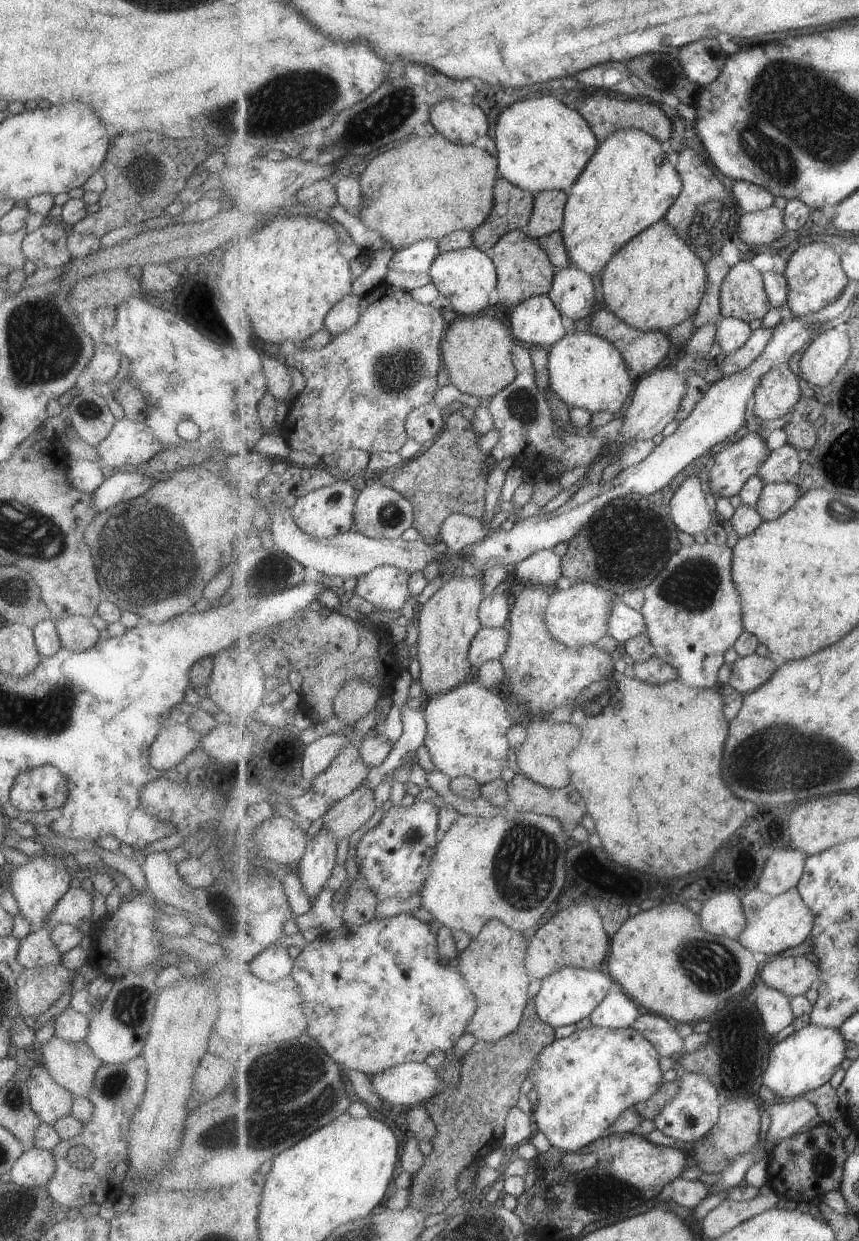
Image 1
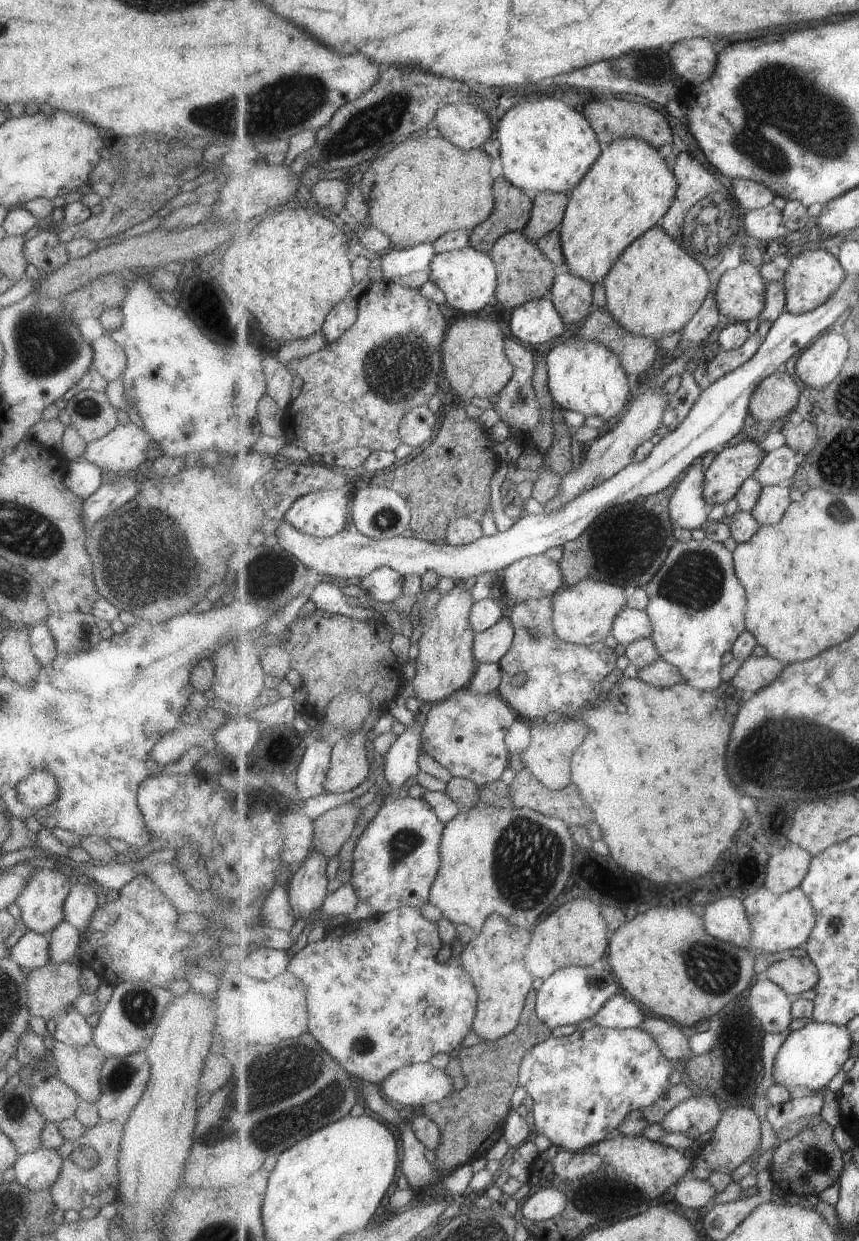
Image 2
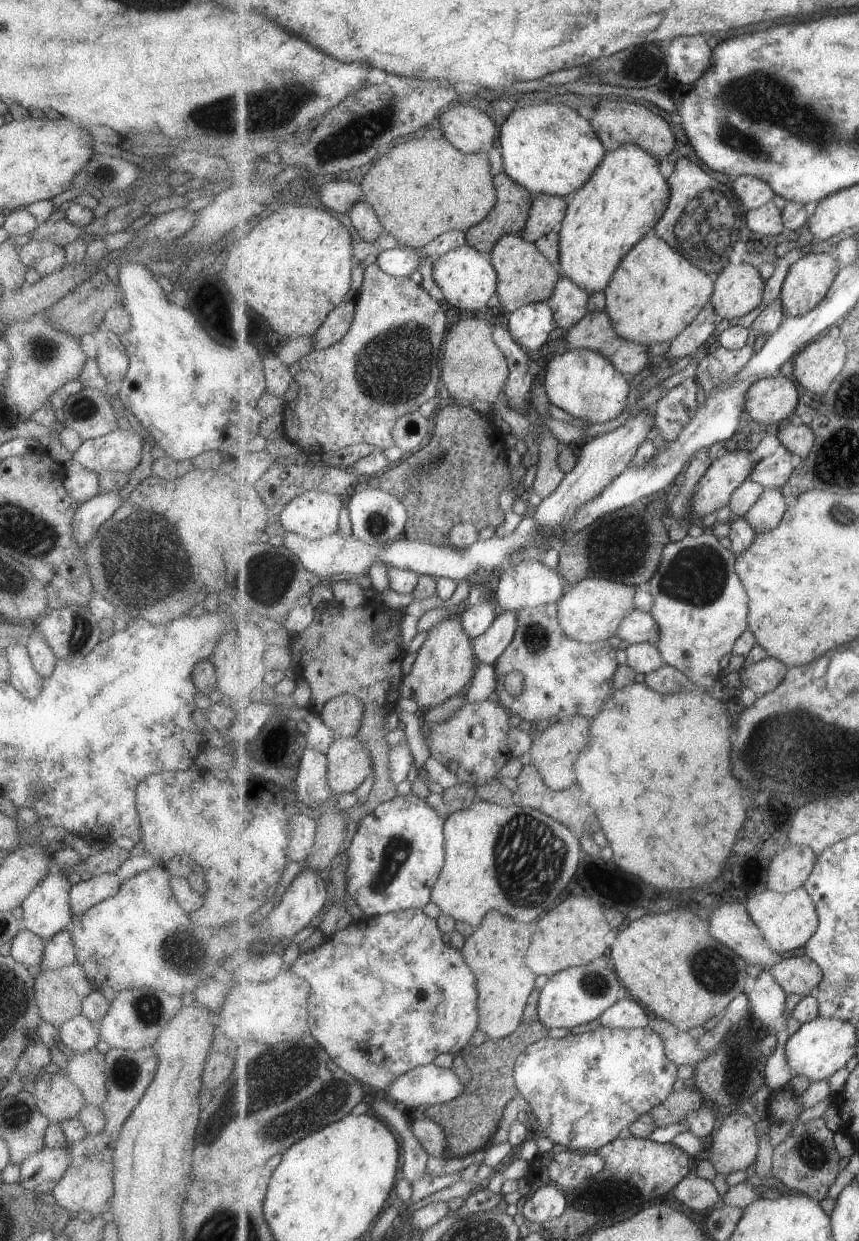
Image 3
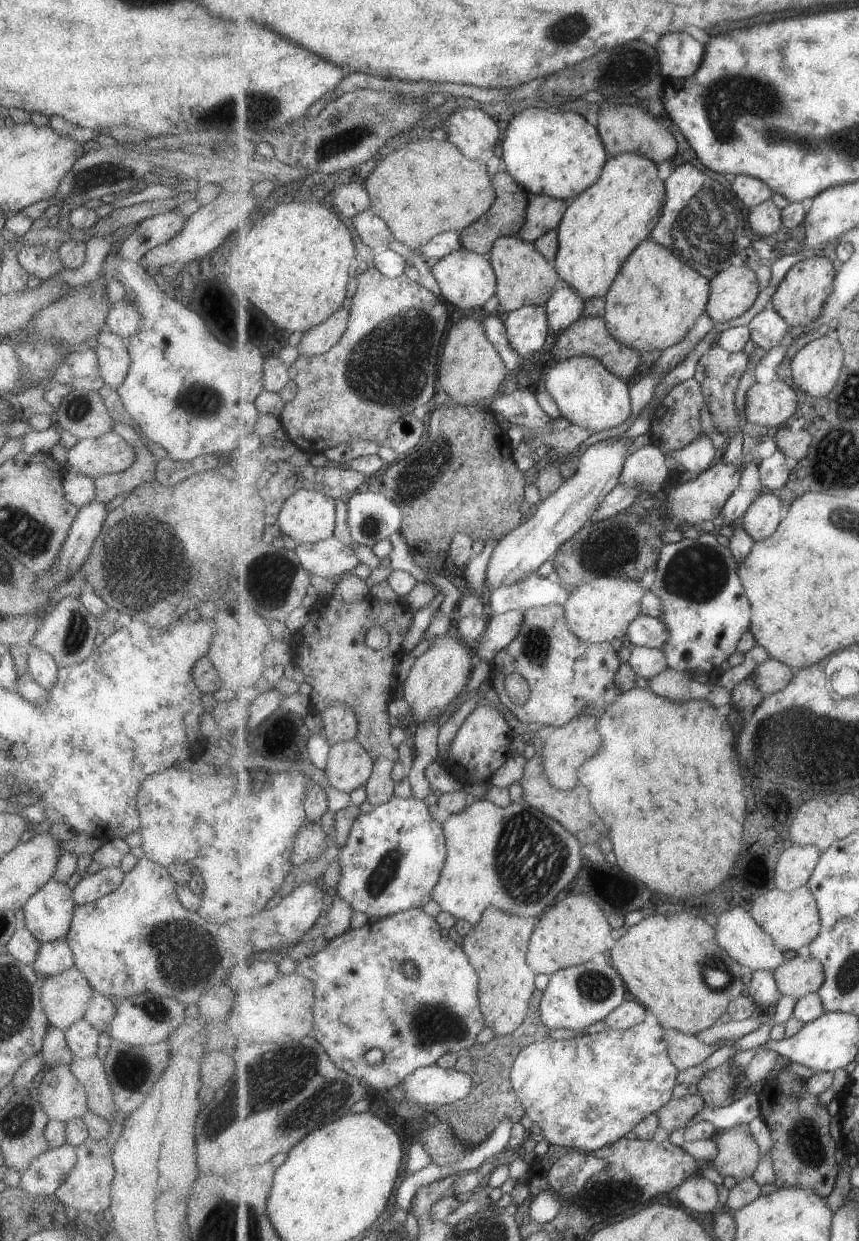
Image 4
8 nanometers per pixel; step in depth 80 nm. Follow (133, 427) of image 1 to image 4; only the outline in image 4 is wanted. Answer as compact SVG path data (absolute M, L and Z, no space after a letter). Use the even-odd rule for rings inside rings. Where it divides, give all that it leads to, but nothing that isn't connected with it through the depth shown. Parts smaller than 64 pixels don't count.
M112 430L97 438L78 439L67 449L64 470L77 471L94 479L99 475L123 472L138 459L138 452Z

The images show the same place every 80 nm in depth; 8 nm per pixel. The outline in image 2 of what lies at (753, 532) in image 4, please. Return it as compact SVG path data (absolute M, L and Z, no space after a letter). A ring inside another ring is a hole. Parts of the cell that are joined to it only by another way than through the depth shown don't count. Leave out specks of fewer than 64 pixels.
M787 484L767 485L763 487L760 499L752 513L763 525L776 525L783 520L789 505L793 502L791 489Z

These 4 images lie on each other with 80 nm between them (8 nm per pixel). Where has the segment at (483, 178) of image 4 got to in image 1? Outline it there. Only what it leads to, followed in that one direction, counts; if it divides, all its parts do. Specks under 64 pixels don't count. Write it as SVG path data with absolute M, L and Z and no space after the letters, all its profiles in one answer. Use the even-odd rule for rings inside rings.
M420 132L416 137L377 155L366 166L359 178L364 202L359 218L367 228L379 232L386 244L397 251L423 239L440 241L456 230L474 231L488 219L497 204L494 186L498 180L498 158L491 155L486 149L474 145L451 142L439 132L435 135Z

